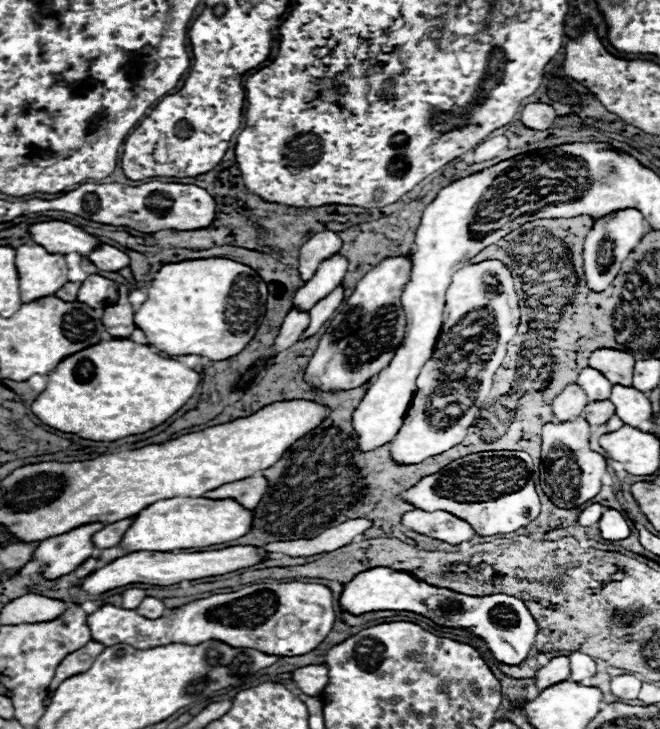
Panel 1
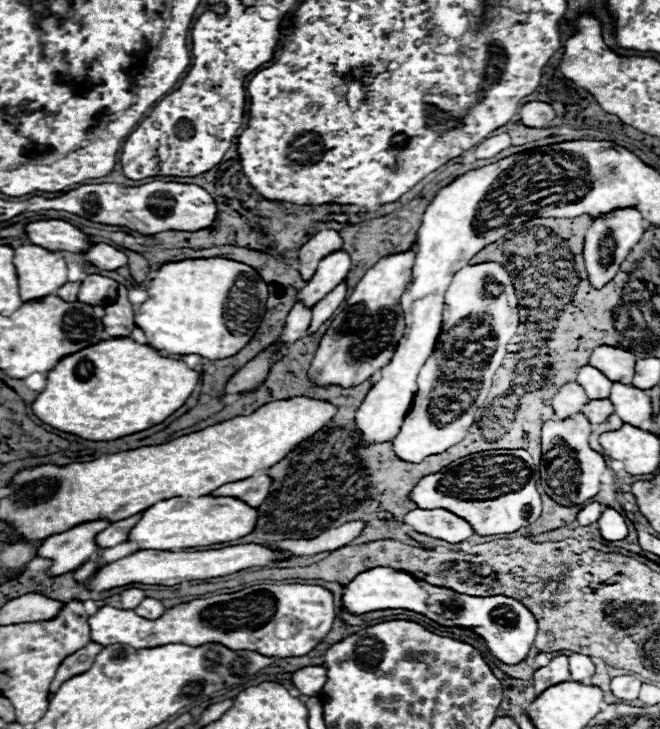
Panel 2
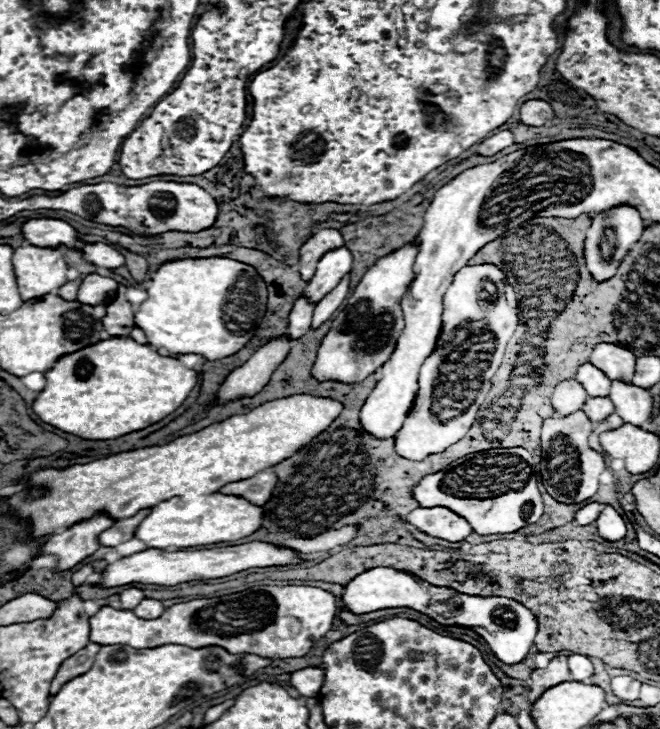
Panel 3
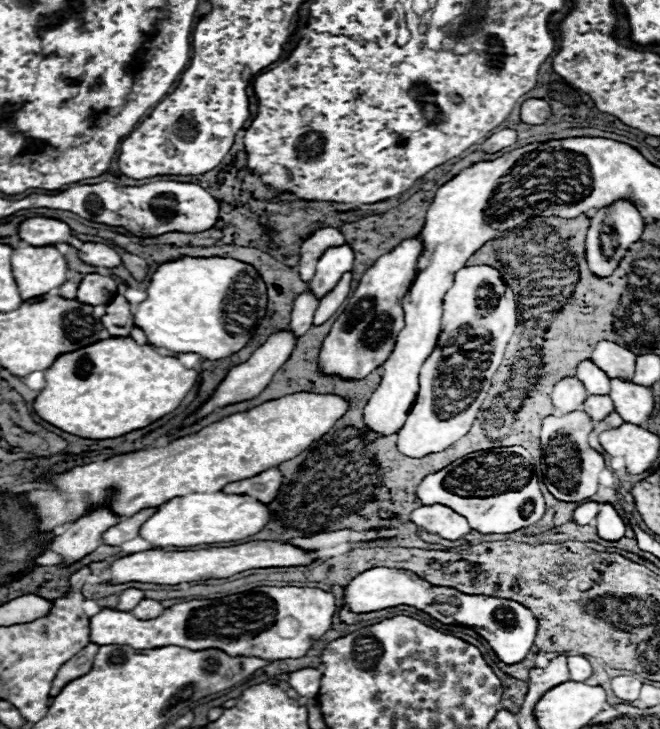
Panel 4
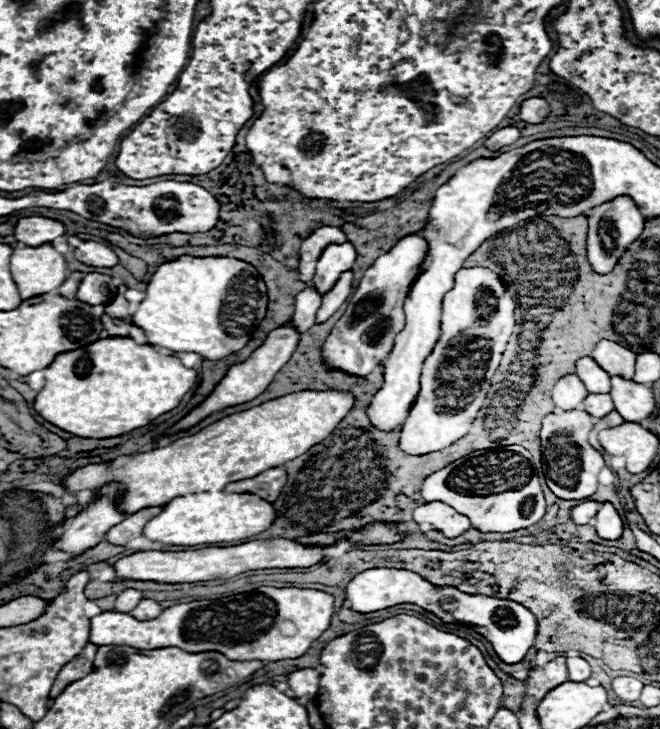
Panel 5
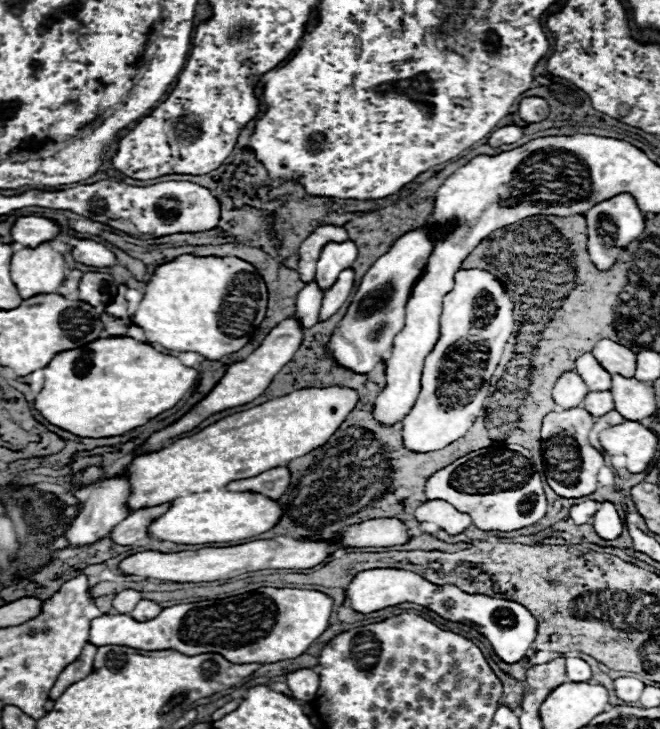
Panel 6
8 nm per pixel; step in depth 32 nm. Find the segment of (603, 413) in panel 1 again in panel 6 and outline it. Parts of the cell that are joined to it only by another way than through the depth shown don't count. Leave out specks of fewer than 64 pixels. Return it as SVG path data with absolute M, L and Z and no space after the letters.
M588 392L588 396L582 400L582 406L594 416L600 418L614 410L614 400L610 392Z

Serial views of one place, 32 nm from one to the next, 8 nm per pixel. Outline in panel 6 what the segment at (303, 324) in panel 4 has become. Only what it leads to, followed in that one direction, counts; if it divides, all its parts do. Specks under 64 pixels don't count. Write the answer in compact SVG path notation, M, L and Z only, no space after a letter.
M310 282L300 290L296 300L296 320L304 324L304 330L312 328L318 322L322 298L324 298L324 292L318 288L316 282Z

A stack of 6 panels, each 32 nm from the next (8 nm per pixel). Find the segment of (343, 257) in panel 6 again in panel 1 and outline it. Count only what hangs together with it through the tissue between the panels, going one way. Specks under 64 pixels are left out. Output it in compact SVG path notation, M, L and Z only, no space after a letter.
M340 254L324 260L316 270L316 274L312 276L312 280L308 280L302 288L296 290L292 298L292 308L300 308L302 312L308 312L316 302L328 296L328 292L332 292L342 282L346 274L346 266L348 262Z

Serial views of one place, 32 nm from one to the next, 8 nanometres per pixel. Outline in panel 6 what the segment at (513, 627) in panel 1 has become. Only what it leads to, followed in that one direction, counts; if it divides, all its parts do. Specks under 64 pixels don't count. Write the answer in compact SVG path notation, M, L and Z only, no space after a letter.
M374 568L374 570L364 570L356 574L346 588L346 602L352 610L362 614L378 612L382 608L396 606L402 602L412 602L412 604L426 606L428 610L436 612L444 620L478 624L478 632L490 640L490 644L494 646L494 652L506 664L520 662L536 638L536 618L522 604L512 600L502 600L502 598L490 598L484 594L466 594L456 586L436 586L408 570Z

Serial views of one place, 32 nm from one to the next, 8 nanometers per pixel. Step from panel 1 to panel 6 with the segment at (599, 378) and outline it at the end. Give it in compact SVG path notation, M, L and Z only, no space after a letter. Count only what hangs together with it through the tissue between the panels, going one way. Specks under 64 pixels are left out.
M582 354L576 360L576 372L584 384L588 384L590 392L606 392L610 390L610 374L600 366L600 362L592 354Z

